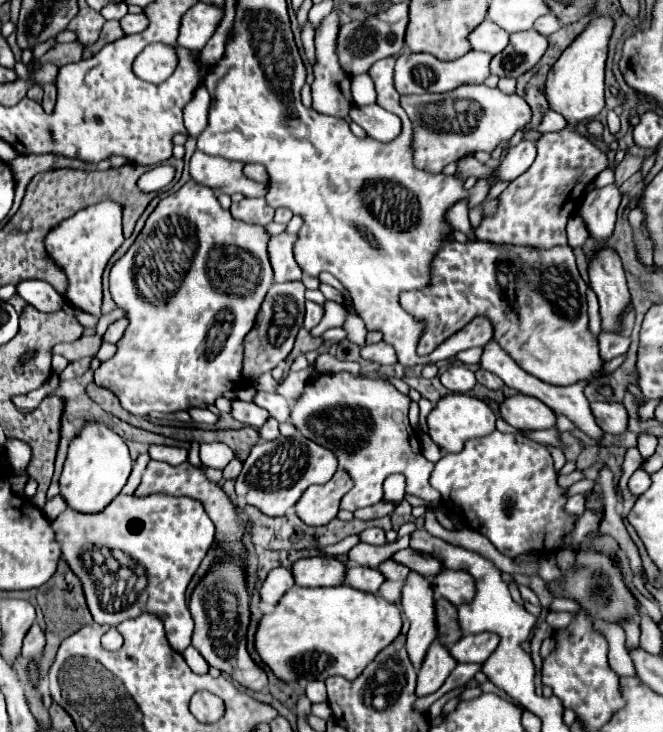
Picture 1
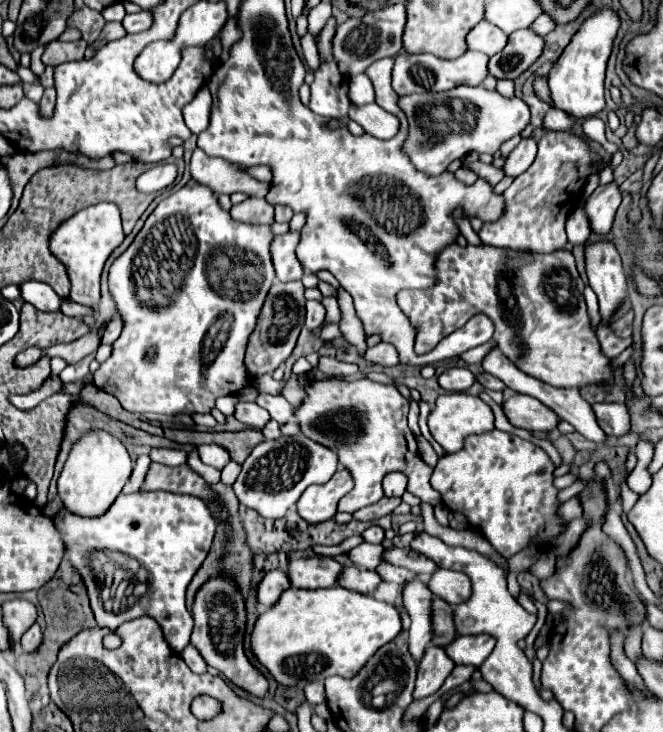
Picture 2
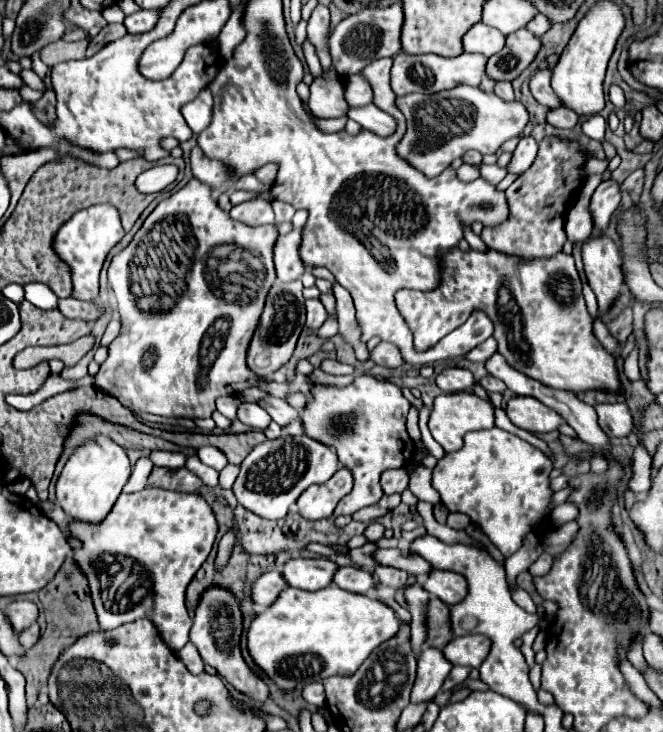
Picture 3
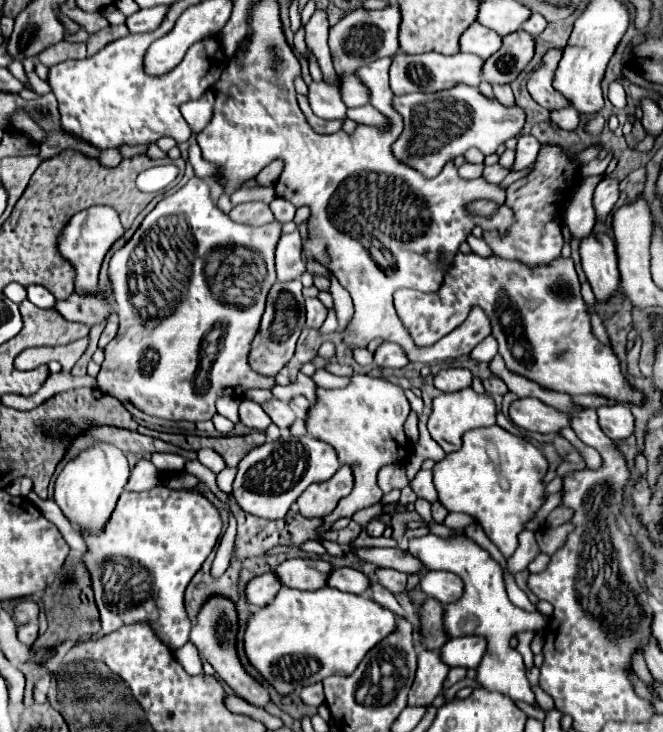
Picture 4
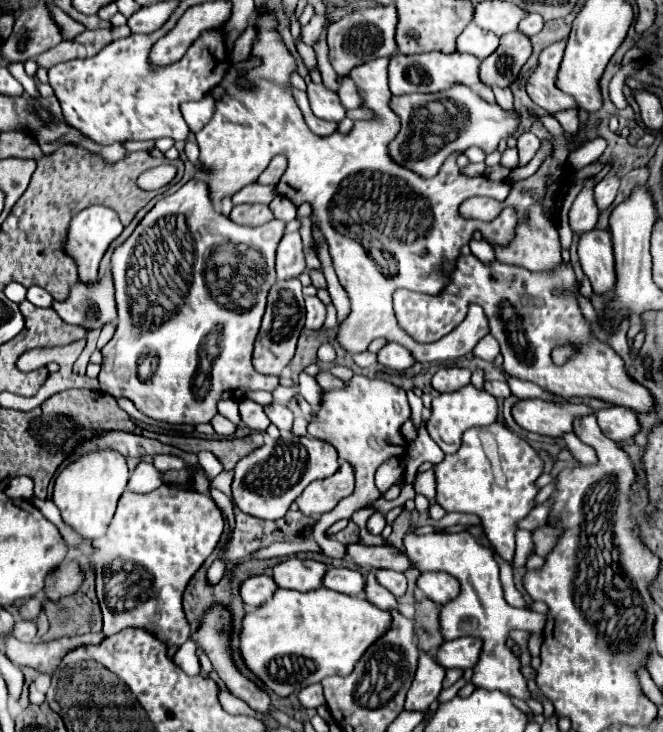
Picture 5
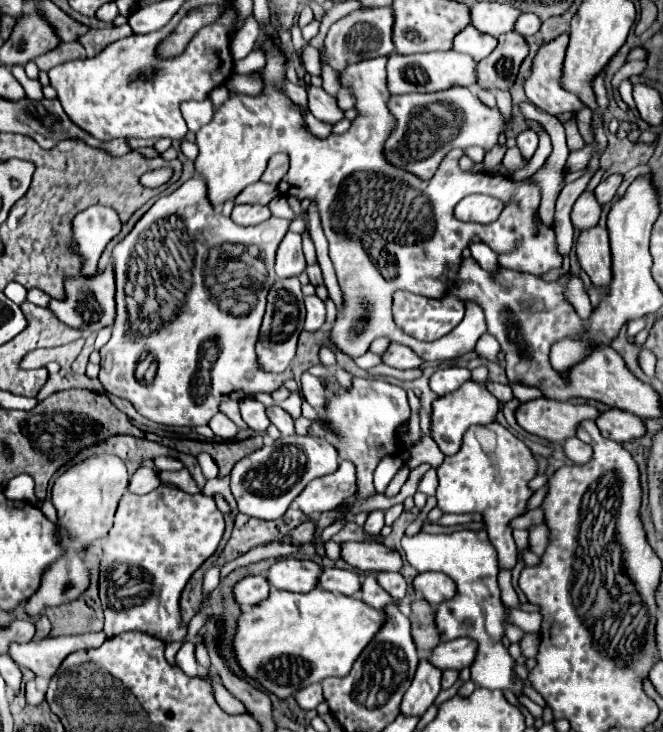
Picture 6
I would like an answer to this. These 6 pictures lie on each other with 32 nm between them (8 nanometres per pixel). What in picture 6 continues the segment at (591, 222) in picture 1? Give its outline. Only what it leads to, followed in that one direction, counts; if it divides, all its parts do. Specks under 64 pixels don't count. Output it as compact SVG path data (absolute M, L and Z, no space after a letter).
M616 172L616 174L610 174L610 176L608 176L604 182L600 182L598 188L594 190L596 200L598 200L600 204L612 202L612 198L614 198L614 194L616 194L620 182L622 182L622 174L618 174L618 172Z

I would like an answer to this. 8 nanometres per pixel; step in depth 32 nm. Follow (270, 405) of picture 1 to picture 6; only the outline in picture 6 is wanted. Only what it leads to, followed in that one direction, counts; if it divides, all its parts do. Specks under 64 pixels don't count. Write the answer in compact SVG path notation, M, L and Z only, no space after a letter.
M272 406L272 408L266 408L266 414L270 418L270 422L282 432L282 436L294 436L294 420L288 412L284 412L282 408L278 406Z

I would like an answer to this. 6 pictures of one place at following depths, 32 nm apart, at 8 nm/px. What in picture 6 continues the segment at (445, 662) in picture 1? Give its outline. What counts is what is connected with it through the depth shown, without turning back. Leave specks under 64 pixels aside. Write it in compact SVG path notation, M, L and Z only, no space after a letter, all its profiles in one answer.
M426 659L420 661L415 672L412 686L406 690L400 704L400 714L404 716L422 716L434 702L440 692L442 672L434 668Z

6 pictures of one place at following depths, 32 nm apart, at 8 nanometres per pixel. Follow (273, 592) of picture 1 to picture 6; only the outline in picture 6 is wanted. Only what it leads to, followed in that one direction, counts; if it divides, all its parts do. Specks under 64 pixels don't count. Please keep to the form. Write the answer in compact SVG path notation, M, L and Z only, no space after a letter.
M248 576L248 578L242 578L240 582L236 582L232 594L234 594L234 600L242 606L254 606L258 604L260 600L264 600L270 592L270 584L266 582L264 576Z

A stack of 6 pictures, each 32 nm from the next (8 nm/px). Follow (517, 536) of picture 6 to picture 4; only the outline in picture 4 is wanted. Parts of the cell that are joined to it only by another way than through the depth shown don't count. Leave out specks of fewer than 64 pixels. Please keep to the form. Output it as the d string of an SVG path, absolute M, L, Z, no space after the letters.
M522 531L519 536L519 545L514 554L507 559L508 570L514 576L517 572L526 569L529 563L540 554L534 532Z

